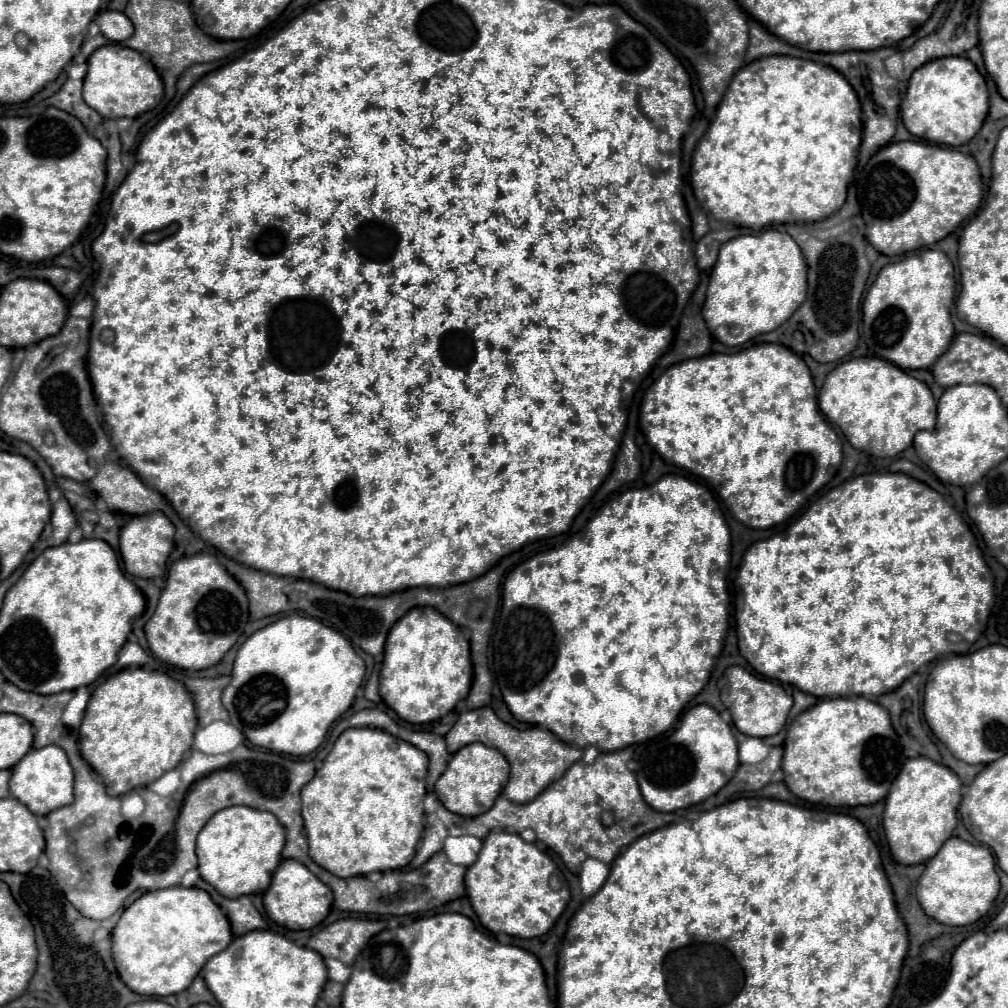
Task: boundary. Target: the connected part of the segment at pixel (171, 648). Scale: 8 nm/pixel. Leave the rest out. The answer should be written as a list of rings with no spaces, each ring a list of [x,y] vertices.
[[[196,554],[172,564],[166,588],[154,616],[144,626],[152,654],[182,670],[204,670],[218,664],[236,644],[248,622],[244,588],[226,572],[212,554]]]

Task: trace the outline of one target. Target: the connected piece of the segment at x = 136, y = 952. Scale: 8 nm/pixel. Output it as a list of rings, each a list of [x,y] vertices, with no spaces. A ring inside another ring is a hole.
[[[164,888],[146,892],[130,908],[124,910],[116,928],[112,930],[112,958],[122,982],[144,996],[170,996],[186,990],[198,976],[206,960],[222,952],[232,942],[232,930],[228,918],[212,902],[208,892],[200,888]]]

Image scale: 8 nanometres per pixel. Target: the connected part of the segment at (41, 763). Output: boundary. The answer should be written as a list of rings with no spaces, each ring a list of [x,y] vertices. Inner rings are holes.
[[[44,746],[30,750],[14,768],[10,778],[10,794],[28,806],[36,816],[46,816],[56,808],[74,802],[74,772],[66,752],[60,746]]]

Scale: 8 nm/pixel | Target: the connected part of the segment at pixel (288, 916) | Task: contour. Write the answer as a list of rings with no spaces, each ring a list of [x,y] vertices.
[[[282,860],[272,876],[272,884],[264,894],[264,908],[270,920],[290,930],[310,930],[318,926],[330,912],[332,892],[298,860]]]

